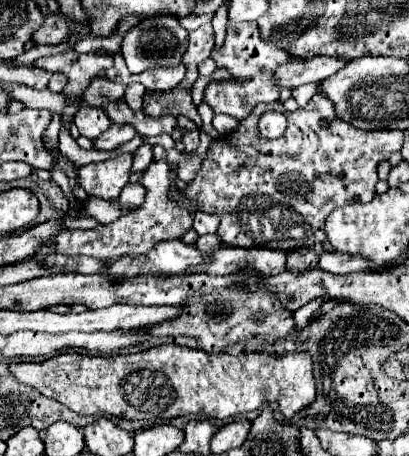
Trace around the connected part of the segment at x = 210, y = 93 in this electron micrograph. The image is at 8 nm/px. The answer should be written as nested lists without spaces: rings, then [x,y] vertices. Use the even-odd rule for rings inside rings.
[[[239,23],[239,25],[229,25],[227,27],[227,37],[225,37],[225,45],[221,49],[213,51],[213,59],[217,63],[217,67],[227,67],[231,77],[239,77],[241,83],[231,81],[211,81],[205,89],[203,101],[213,109],[213,113],[225,113],[235,117],[237,121],[243,121],[257,103],[271,103],[279,99],[279,87],[275,85],[275,81],[271,81],[273,73],[275,73],[275,65],[281,65],[283,61],[291,61],[293,57],[287,57],[287,53],[283,53],[283,49],[275,49],[275,45],[267,45],[261,37],[259,37],[259,29],[257,23]]]

